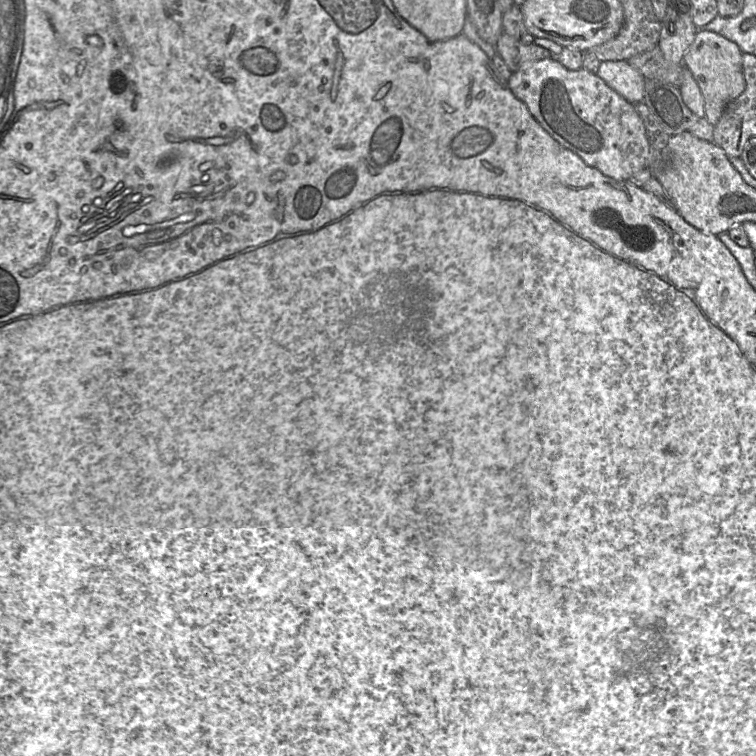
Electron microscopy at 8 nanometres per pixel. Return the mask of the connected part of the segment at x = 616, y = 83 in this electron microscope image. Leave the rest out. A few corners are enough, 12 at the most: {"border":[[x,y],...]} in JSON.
{"border":[[627,61],[601,62],[597,75],[632,104],[645,77]]}

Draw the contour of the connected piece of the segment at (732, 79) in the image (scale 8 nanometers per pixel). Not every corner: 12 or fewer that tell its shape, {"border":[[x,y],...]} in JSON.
{"border":[[705,29],[685,53],[717,124],[744,91],[742,54]]}

